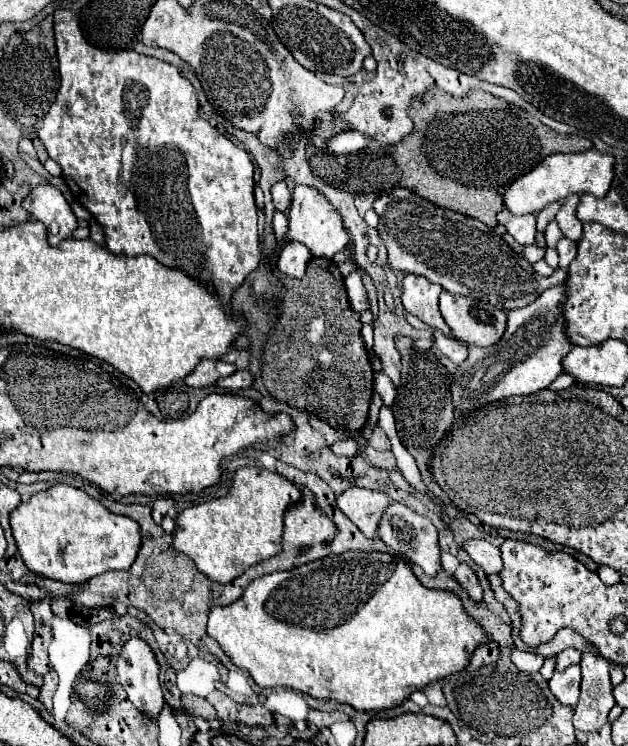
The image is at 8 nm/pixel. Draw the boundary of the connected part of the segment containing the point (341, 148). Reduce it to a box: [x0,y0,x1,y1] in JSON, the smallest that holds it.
[327,132,367,154]

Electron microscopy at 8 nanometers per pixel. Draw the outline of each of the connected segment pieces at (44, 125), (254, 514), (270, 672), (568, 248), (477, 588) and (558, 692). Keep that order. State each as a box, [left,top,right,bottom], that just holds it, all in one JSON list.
[[37,8,261,302],[173,466,301,584],[207,550,491,712],[557,237,577,270],[453,562,483,602],[549,664,581,706]]

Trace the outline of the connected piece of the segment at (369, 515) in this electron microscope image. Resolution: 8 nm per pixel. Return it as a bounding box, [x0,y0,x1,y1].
[337,488,391,538]

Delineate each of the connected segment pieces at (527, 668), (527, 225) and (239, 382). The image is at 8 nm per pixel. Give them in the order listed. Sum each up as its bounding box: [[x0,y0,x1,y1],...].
[[511,648,543,672],[497,210,535,244],[217,370,255,390]]

